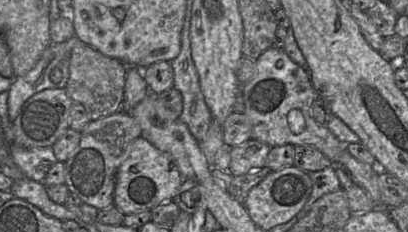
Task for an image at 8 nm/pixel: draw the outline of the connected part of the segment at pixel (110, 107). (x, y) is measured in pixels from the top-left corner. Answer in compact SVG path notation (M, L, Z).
M81 41L76 42L69 58L69 78L65 90L73 101L84 106L91 120L109 116L121 110L128 67L109 58Z

